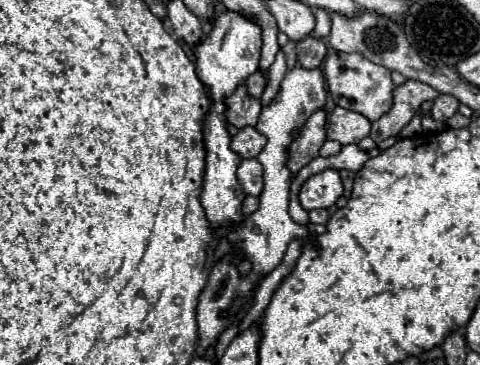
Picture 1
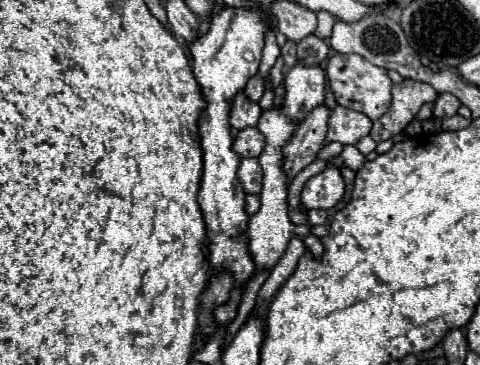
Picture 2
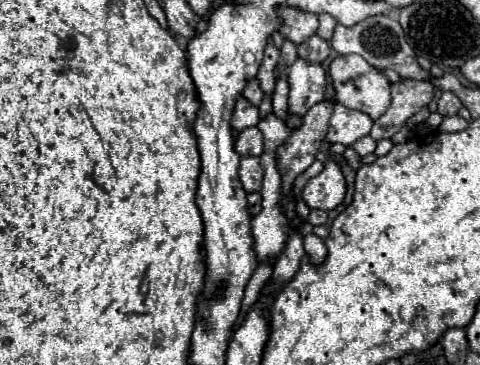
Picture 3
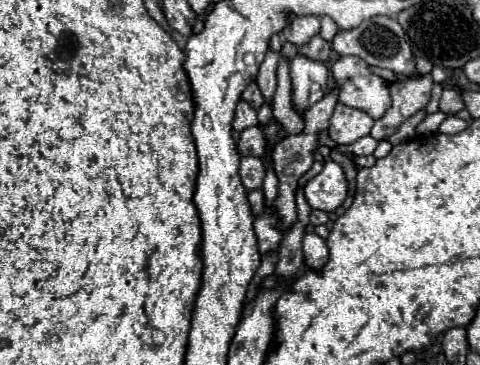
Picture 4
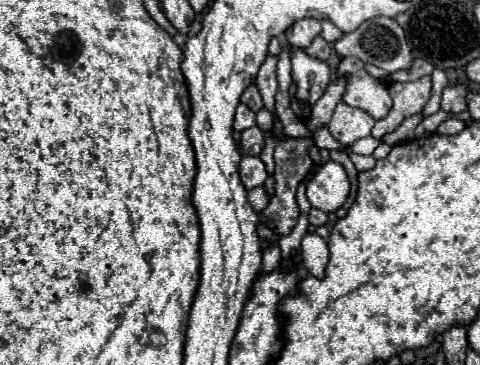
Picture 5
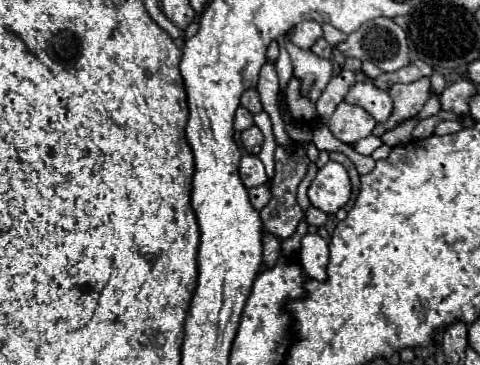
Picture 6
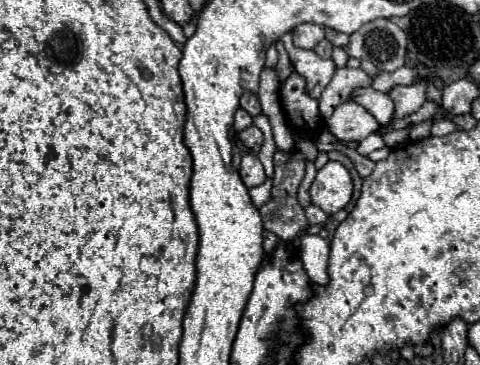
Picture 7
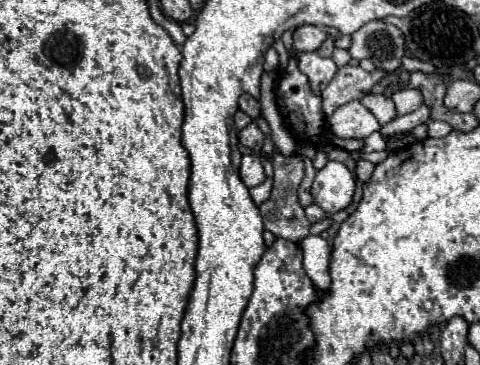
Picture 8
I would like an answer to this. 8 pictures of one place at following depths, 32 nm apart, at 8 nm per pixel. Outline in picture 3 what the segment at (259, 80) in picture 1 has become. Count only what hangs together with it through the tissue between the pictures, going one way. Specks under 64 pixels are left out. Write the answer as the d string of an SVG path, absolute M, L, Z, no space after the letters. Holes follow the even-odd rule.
M254 78L254 80L250 80L250 82L248 82L248 86L244 88L242 96L244 96L246 100L250 100L252 104L256 104L256 106L260 104L260 100L262 100L264 92L262 92L262 88L260 88L260 82L258 82L258 78Z

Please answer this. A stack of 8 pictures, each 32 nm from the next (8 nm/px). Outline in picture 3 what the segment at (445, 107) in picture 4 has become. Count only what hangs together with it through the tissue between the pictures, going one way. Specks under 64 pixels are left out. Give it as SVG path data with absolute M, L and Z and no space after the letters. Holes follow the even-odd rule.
M442 92L442 96L438 98L438 110L436 112L442 116L454 116L460 108L462 108L462 102L458 100L456 94Z

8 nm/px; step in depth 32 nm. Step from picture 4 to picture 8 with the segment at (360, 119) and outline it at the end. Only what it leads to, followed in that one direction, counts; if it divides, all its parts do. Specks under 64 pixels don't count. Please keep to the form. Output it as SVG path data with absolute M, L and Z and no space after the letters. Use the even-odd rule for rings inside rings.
M358 100L342 104L340 108L336 108L336 112L328 118L328 130L338 136L338 138L366 138L372 132L380 130L378 120L372 116L372 112L368 112Z

